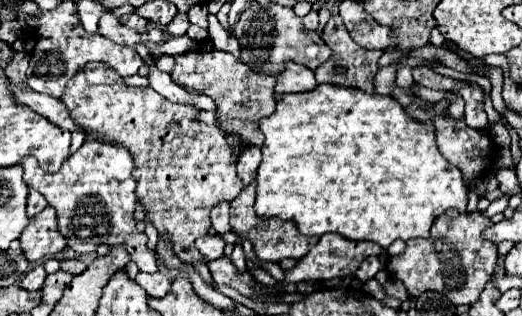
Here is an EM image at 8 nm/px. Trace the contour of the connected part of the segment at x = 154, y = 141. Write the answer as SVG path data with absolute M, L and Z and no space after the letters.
M92 64L84 72L76 74L76 78L68 82L68 90L60 100L68 106L78 126L100 134L100 138L104 138L110 144L120 144L130 150L136 164L134 174L138 182L136 196L142 200L150 222L156 226L156 230L166 232L180 260L188 264L204 264L206 258L198 252L194 240L210 230L210 210L216 206L216 202L234 200L242 190L242 180L236 172L232 148L228 146L220 130L216 126L200 122L196 118L200 114L198 108L190 104L174 104L148 86L146 88L126 86L114 70L100 64Z

